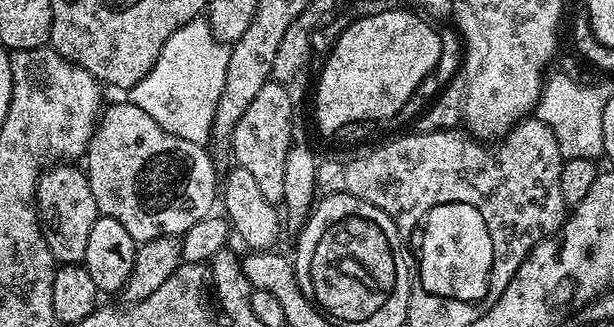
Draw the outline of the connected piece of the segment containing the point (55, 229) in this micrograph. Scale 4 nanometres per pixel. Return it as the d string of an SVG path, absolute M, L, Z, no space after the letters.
M53 165L42 174L37 183L37 214L41 217L41 229L58 264L84 264L91 225L99 217L95 197L91 193L89 177L77 165Z

